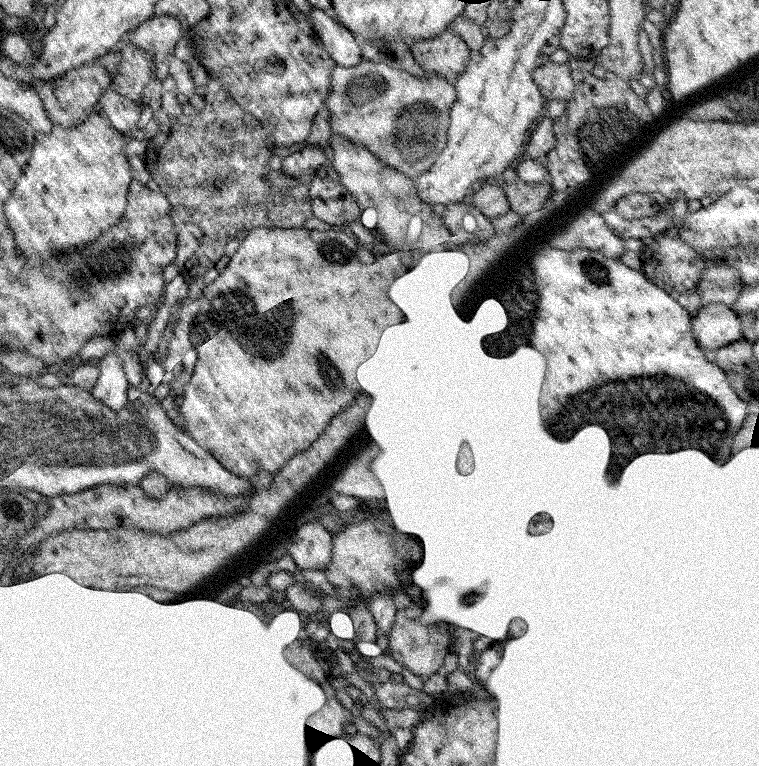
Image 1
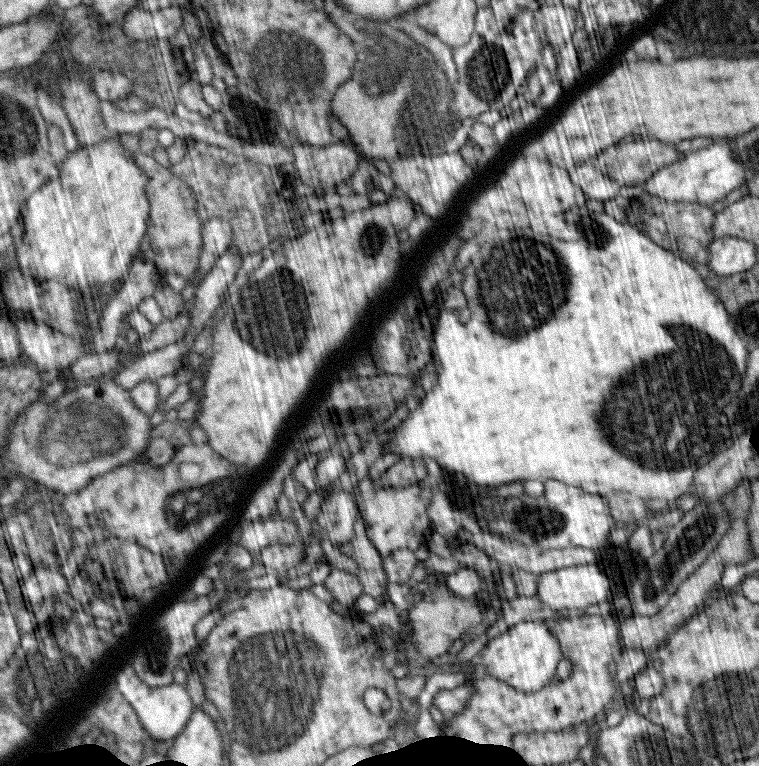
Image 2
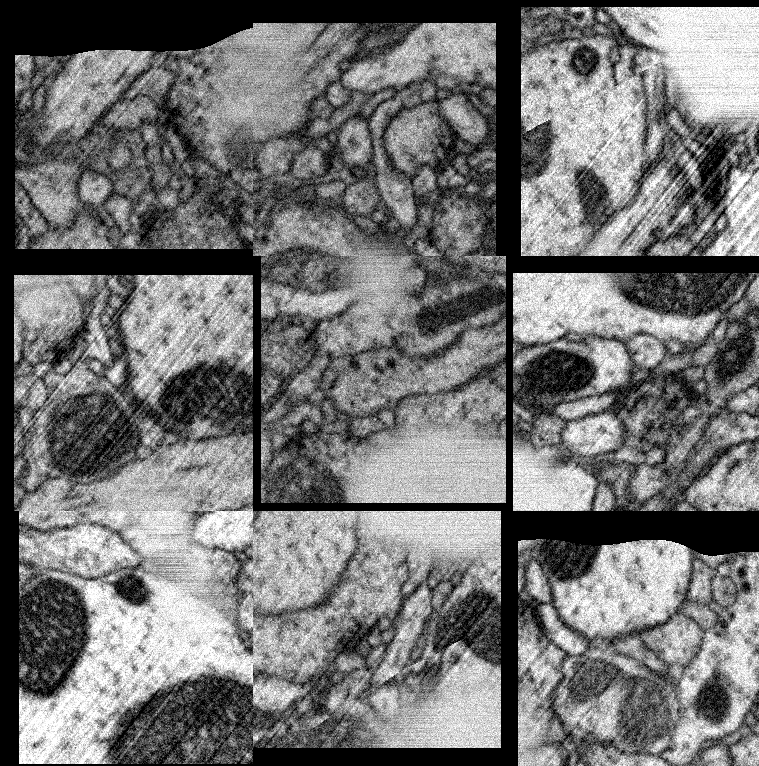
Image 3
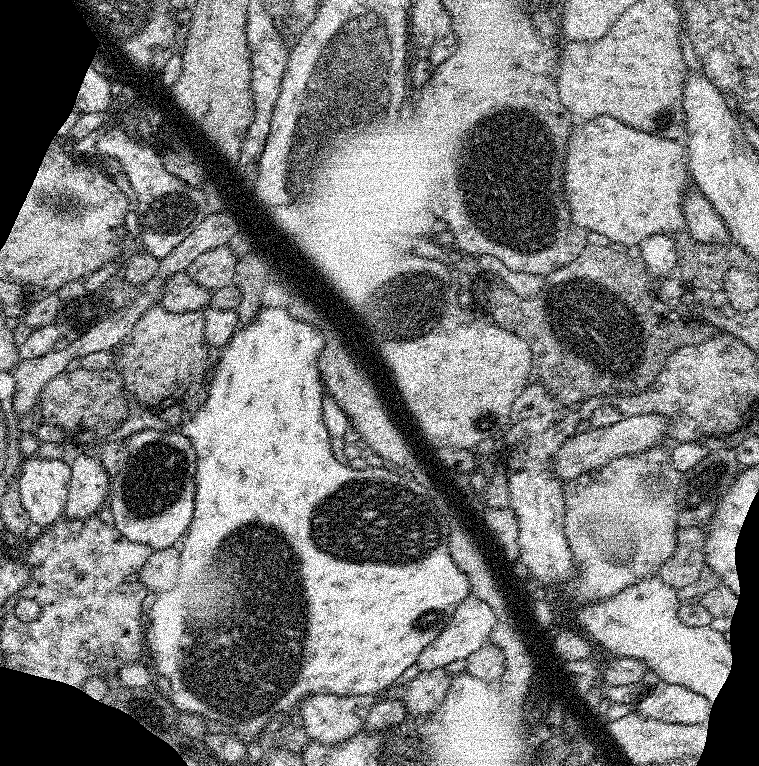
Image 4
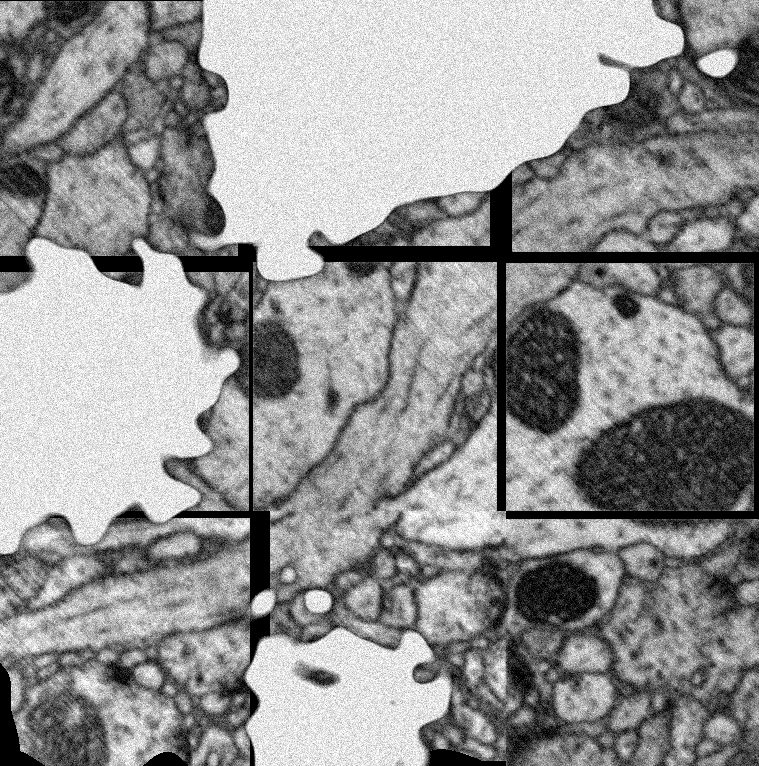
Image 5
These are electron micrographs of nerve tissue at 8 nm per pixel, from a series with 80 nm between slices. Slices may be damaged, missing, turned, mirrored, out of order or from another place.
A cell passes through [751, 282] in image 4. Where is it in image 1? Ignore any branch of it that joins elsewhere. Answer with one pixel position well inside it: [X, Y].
[159, 37]

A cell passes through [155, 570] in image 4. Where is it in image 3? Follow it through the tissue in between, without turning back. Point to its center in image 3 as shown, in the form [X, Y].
[649, 352]

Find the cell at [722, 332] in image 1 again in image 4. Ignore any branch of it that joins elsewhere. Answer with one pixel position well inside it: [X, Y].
[331, 719]

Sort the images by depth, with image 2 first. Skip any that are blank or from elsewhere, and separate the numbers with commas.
2, 3, 1, 5, 4

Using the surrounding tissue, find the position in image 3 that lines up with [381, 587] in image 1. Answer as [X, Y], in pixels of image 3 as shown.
[421, 178]

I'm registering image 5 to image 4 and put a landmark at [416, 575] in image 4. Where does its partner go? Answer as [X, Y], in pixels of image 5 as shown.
[574, 323]

